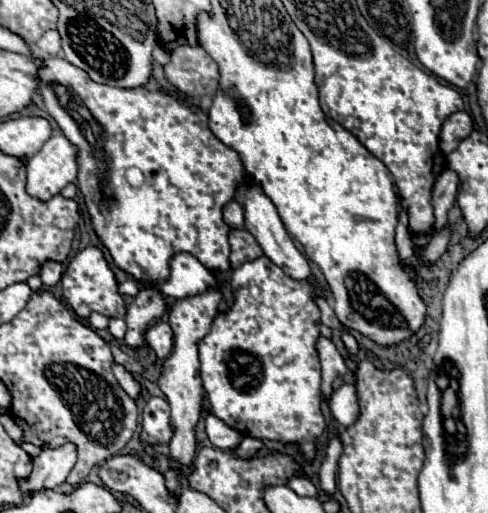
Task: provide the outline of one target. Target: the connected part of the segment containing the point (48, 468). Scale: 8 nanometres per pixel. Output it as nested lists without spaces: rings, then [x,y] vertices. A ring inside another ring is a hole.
[[[65,443],[55,449],[43,449],[41,455],[33,459],[33,473],[29,479],[19,481],[23,491],[39,491],[43,487],[55,489],[65,483],[69,471],[75,467],[77,447],[73,443]]]

